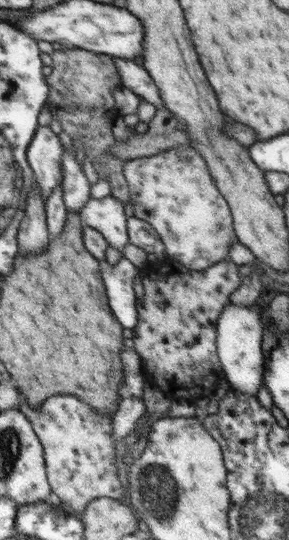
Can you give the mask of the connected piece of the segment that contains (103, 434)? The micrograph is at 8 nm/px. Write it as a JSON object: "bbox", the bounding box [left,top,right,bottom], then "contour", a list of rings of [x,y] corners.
{"bbox":[20,394,123,513],"contour":[[[20,394],[20,402],[20,410],[32,421],[34,430],[44,445],[48,480],[52,491],[61,501],[70,506],[75,512],[83,513],[88,505],[97,498],[121,499],[123,491],[121,491],[117,469],[115,469],[115,463],[113,463],[112,417],[114,417],[116,411],[101,414],[105,411],[93,409],[91,405],[83,403],[75,395],[49,397],[49,401],[45,401],[45,405],[37,411],[33,411],[33,405],[27,403],[24,394]]]}

